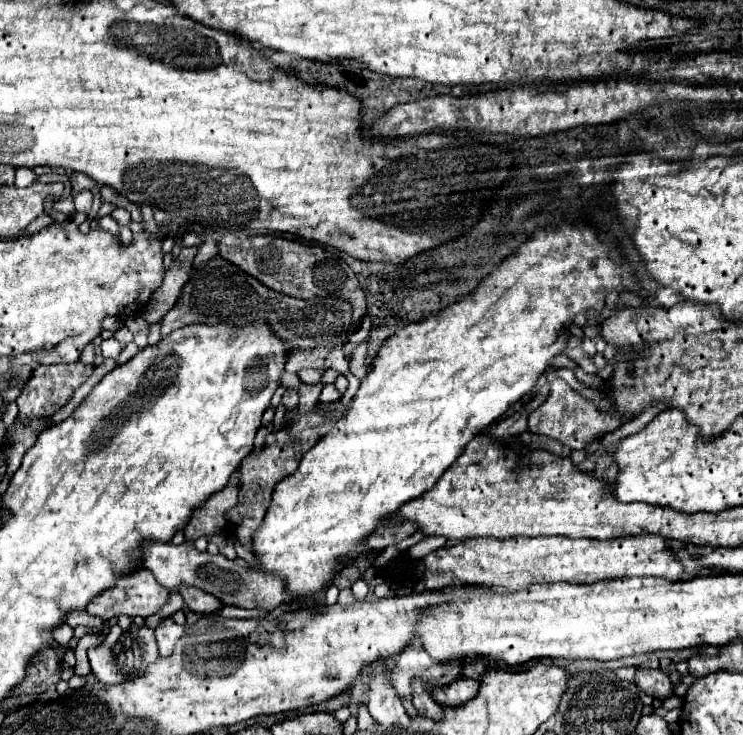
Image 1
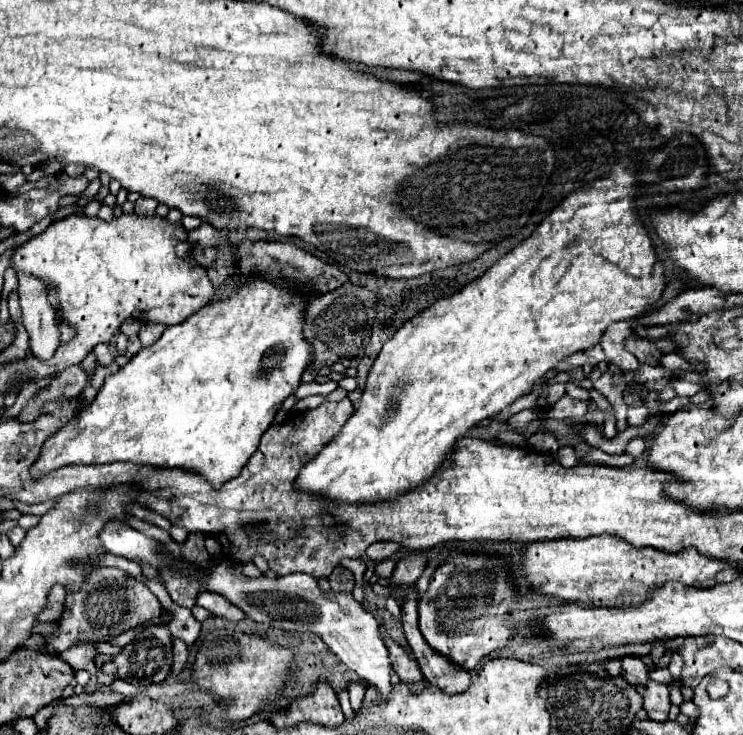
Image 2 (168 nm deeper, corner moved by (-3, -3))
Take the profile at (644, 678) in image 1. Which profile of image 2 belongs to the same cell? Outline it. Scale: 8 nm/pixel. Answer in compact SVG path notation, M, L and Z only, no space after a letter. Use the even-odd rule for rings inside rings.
M621 656L621 676L631 682L631 686L637 686L637 684L647 684L651 678L649 678L649 666L637 658L637 656Z

